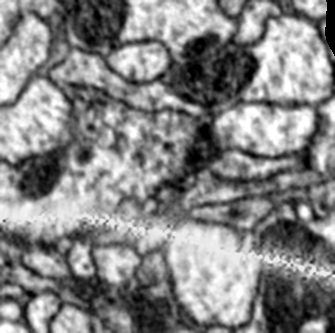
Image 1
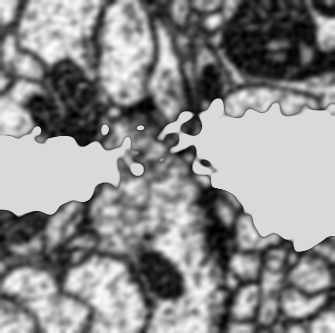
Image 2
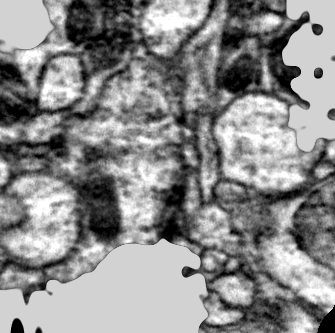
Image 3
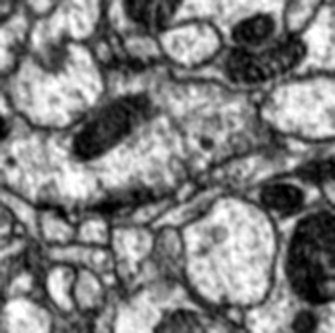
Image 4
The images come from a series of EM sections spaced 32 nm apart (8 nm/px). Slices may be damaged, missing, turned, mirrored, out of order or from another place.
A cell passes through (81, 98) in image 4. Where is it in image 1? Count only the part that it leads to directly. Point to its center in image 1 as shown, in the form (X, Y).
(44, 122)

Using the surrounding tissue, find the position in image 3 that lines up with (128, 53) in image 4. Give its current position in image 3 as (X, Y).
(42, 142)

